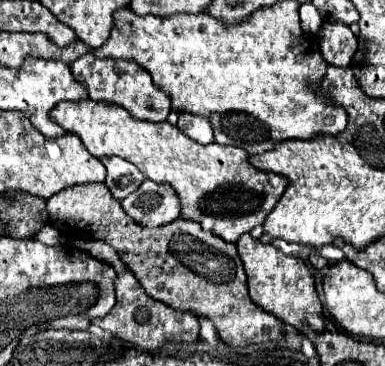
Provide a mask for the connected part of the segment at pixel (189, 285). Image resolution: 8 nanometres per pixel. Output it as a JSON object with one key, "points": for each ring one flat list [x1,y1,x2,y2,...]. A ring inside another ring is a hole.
{"points":[[104,183,96,185,76,185,68,187,48,199,48,213,50,213,50,225,54,225,60,233,70,235,70,237,84,237,84,239,102,239,108,245,112,245,118,253,120,259,136,273,136,279,144,287,144,291,152,299,160,299,168,303,174,309,184,309,184,311,194,311,196,315,208,317,222,341,242,347,250,343,264,343,264,341,276,341,282,339,282,331,278,327,278,319,264,309,260,309,256,303,252,303,246,287,246,273,242,267,242,261,238,257,236,245,228,243,220,237,216,237,210,231,204,231,196,221,186,221,186,219,176,219,170,225,164,227,154,227,146,229,138,223,134,223,120,207,120,201,116,201,108,187]]}

